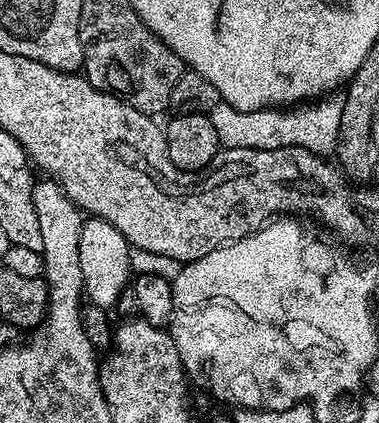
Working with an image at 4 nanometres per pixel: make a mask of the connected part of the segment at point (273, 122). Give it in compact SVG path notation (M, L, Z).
M340 93L323 96L307 105L293 105L287 109L267 107L243 111L234 109L234 105L221 101L214 105L207 117L218 132L218 141L224 149L306 149L321 157L335 152L338 129L342 123L342 105L344 96Z

